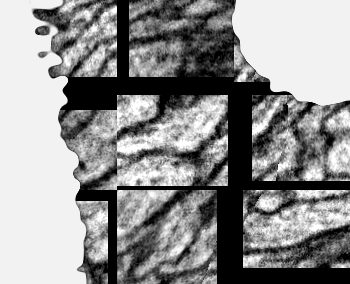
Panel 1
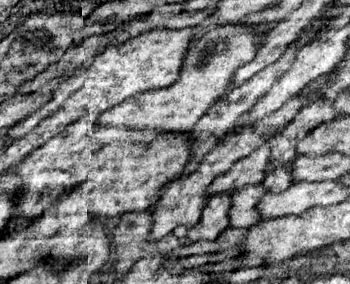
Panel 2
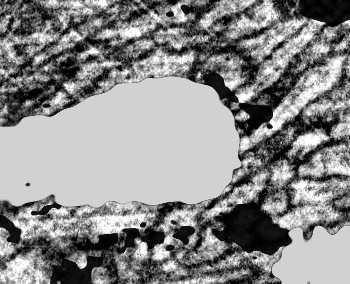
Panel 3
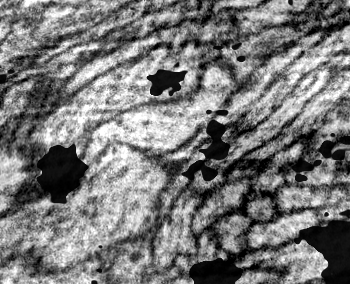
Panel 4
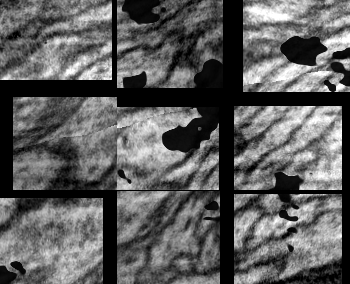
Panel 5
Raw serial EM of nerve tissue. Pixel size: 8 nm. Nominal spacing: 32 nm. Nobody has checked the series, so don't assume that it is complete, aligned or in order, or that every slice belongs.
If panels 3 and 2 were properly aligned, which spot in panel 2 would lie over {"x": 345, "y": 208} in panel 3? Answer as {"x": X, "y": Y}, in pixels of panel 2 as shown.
{"x": 344, "y": 187}

